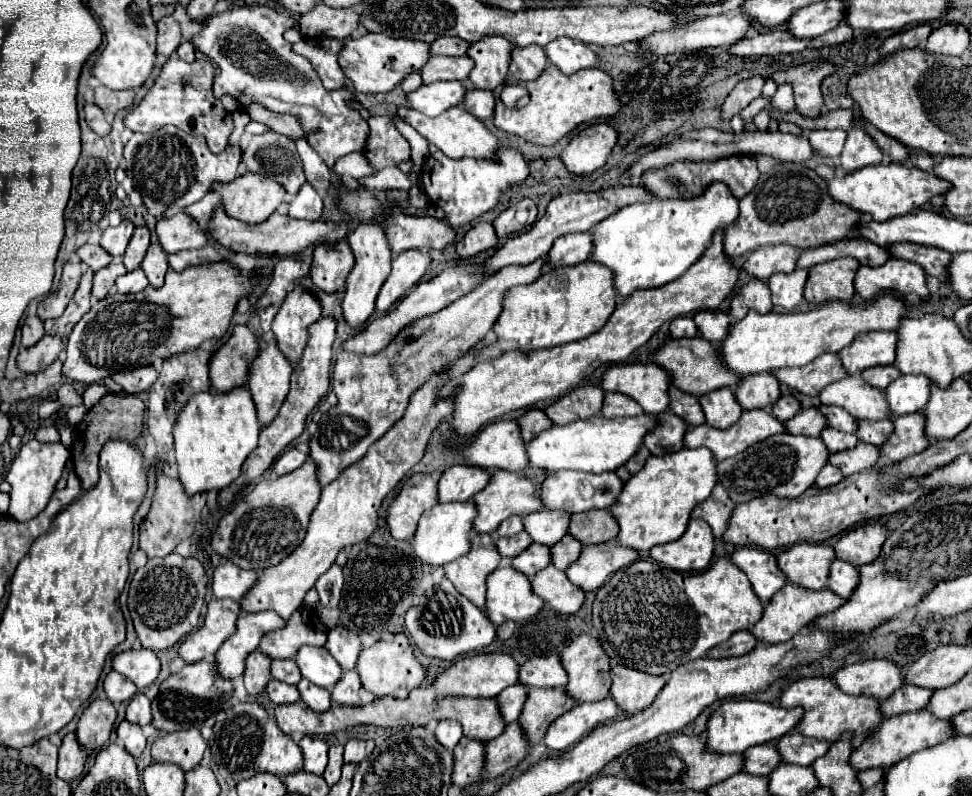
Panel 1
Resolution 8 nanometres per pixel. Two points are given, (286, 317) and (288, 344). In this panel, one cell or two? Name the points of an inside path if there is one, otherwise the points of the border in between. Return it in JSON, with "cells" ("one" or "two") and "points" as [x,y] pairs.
{"cells":"one","points":[[287,340]]}

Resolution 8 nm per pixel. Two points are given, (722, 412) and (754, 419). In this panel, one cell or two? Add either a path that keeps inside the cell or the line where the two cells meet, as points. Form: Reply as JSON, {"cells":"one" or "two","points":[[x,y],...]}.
{"cells":"two","points":[[706,423],[713,428],[726,430],[739,421],[744,411]]}

